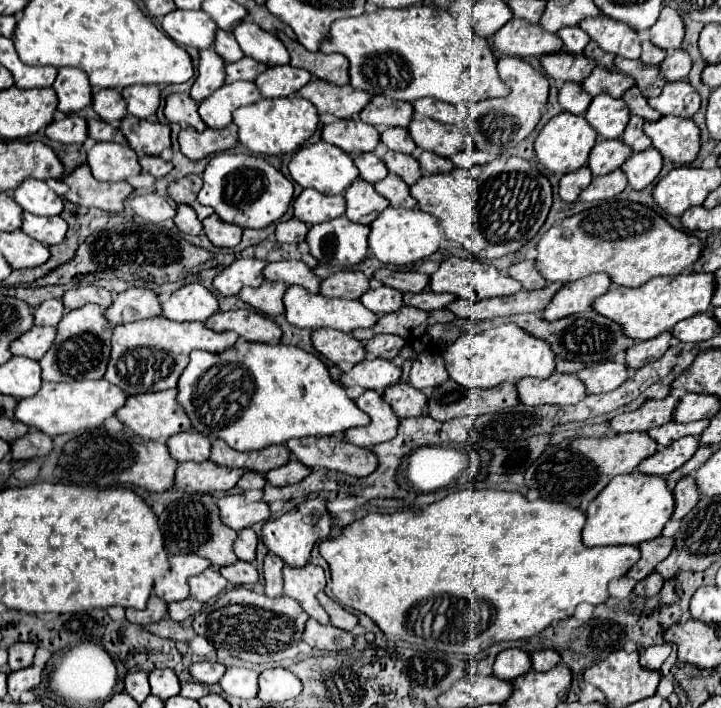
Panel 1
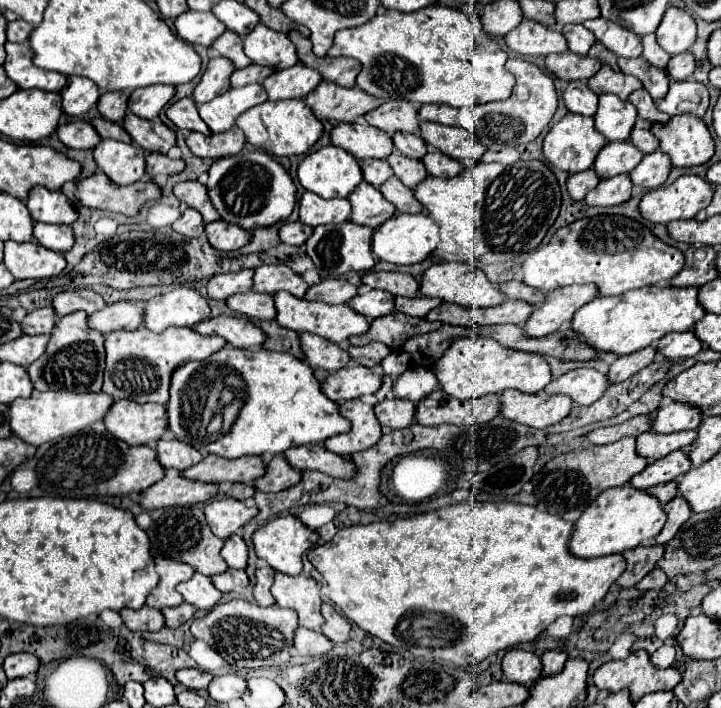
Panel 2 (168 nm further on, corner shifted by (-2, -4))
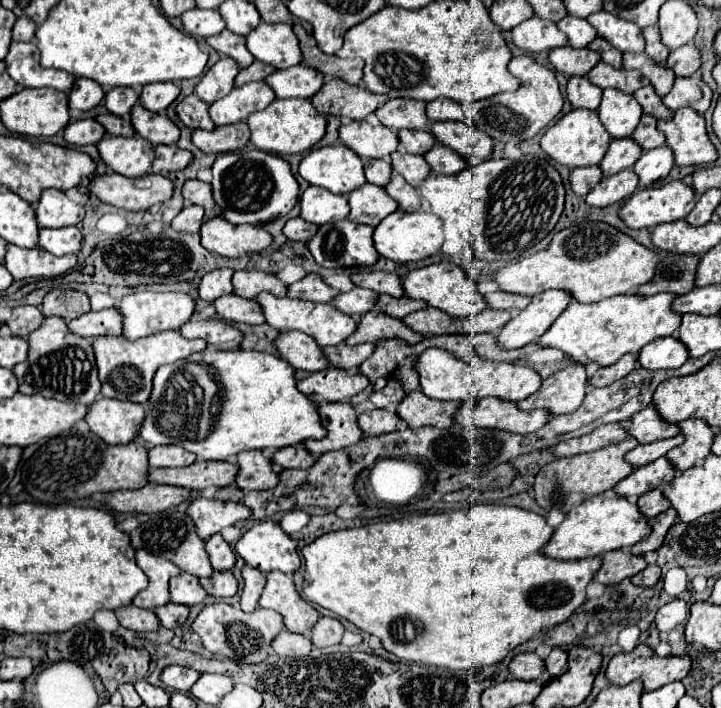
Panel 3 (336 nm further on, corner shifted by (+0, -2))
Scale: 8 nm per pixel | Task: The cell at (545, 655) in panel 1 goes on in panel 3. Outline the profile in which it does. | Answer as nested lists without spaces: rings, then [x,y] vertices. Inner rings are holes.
[[[553,647],[553,651],[545,659],[545,667],[551,673],[551,677],[563,675],[563,671],[567,669],[567,653],[563,649],[559,649],[559,647]]]

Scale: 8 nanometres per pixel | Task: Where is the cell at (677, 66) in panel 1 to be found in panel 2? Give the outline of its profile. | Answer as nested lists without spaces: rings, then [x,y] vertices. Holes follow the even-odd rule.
[[[691,51],[673,55],[671,61],[669,61],[669,65],[667,65],[667,73],[675,81],[689,79],[693,75],[693,71],[695,71],[695,59],[693,59],[693,53]]]

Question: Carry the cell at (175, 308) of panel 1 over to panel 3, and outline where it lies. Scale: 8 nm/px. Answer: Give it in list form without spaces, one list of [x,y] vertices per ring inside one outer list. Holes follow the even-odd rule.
[[[141,291],[133,293],[121,299],[117,305],[119,311],[123,313],[123,335],[127,339],[137,339],[137,337],[147,337],[165,329],[179,329],[185,321],[191,319],[195,311],[195,301],[187,293],[151,293],[151,291]]]

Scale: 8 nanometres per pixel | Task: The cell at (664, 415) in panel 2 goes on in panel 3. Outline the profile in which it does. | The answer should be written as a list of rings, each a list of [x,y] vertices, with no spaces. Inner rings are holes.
[[[649,405],[643,411],[635,413],[631,423],[629,423],[629,435],[635,437],[639,443],[651,443],[651,441],[659,441],[659,439],[667,439],[667,437],[675,437],[681,433],[677,423],[667,423],[657,407]]]

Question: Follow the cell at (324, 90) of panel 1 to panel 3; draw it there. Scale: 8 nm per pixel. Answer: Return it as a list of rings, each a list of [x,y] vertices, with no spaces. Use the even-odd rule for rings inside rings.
[[[341,79],[325,81],[321,91],[317,91],[317,95],[313,95],[311,99],[313,107],[319,113],[351,119],[365,119],[369,113],[373,113],[387,101],[389,99],[385,95],[375,95],[365,87],[347,85]]]

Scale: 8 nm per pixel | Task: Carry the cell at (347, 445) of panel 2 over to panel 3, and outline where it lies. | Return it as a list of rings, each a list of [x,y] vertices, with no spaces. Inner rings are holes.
[[[321,403],[319,415],[325,423],[327,437],[321,441],[305,441],[305,447],[313,457],[345,449],[363,439],[363,431],[357,425],[357,411],[351,403]]]

